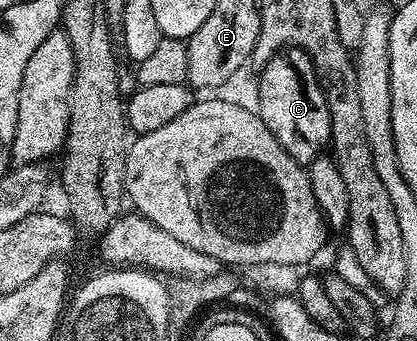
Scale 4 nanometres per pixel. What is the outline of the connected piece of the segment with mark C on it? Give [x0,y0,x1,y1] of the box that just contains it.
[256,46,330,166]

